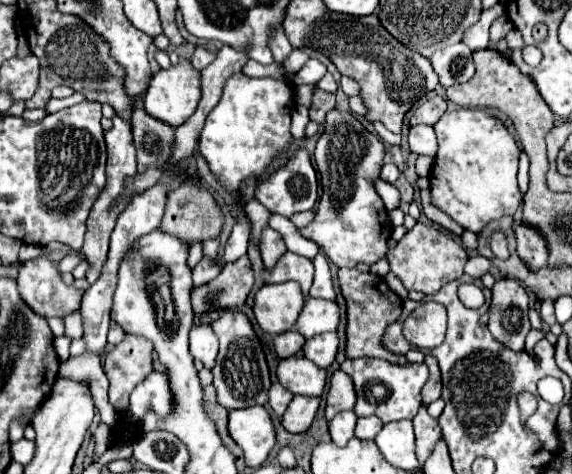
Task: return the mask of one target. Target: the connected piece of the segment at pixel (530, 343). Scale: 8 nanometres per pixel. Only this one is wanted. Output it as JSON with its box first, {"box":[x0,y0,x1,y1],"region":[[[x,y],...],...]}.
{"box":[525,328,544,357],"region":[[[533,328],[530,329],[527,337],[526,337],[526,341],[525,341],[525,351],[531,356],[534,357],[534,347],[536,345],[536,343],[541,340],[542,338],[544,338],[544,333],[538,330],[535,330]]]}

